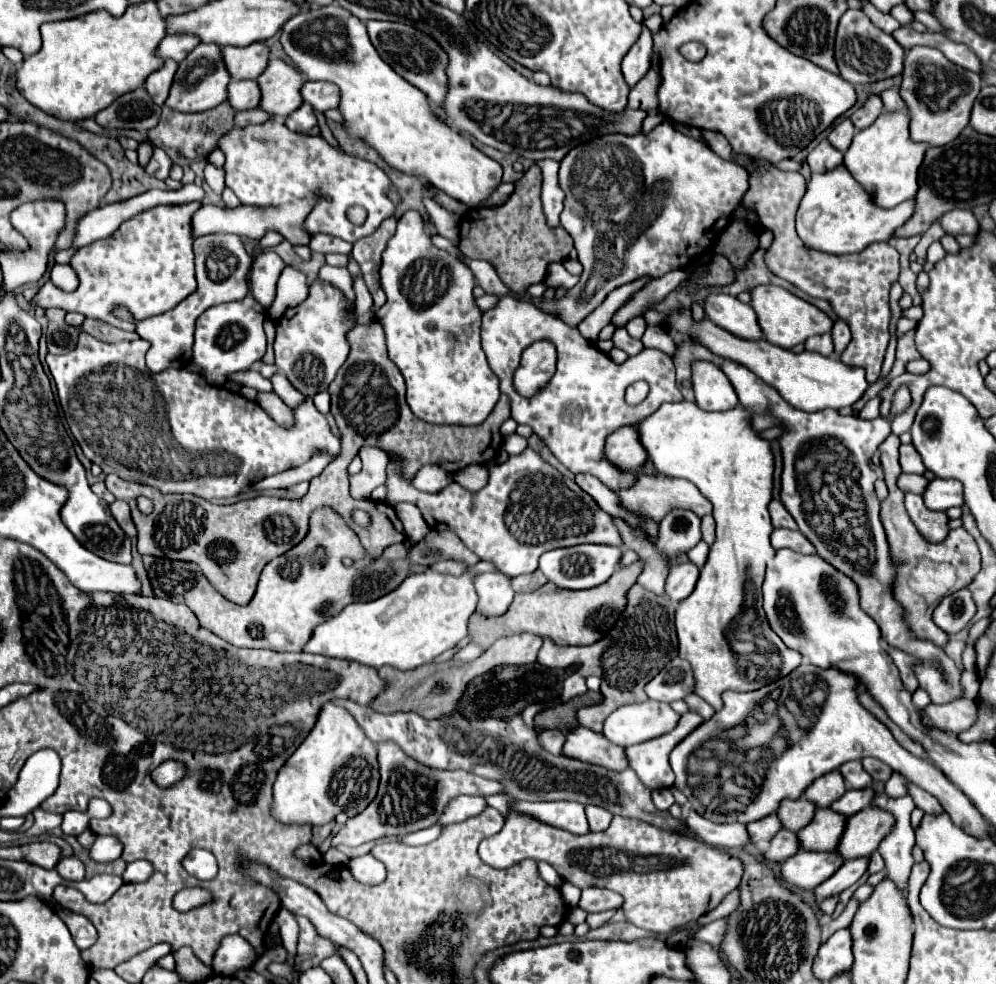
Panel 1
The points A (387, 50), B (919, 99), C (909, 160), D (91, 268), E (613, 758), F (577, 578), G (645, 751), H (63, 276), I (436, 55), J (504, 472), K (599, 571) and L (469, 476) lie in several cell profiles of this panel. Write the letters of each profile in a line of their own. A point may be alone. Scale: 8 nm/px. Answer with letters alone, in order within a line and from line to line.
A I
B
C
D
E
F K
G
H
J
L

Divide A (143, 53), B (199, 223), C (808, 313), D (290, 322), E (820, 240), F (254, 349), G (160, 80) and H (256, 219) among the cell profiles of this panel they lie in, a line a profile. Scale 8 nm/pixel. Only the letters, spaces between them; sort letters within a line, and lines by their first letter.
A
B H
C
D
E
F
G

